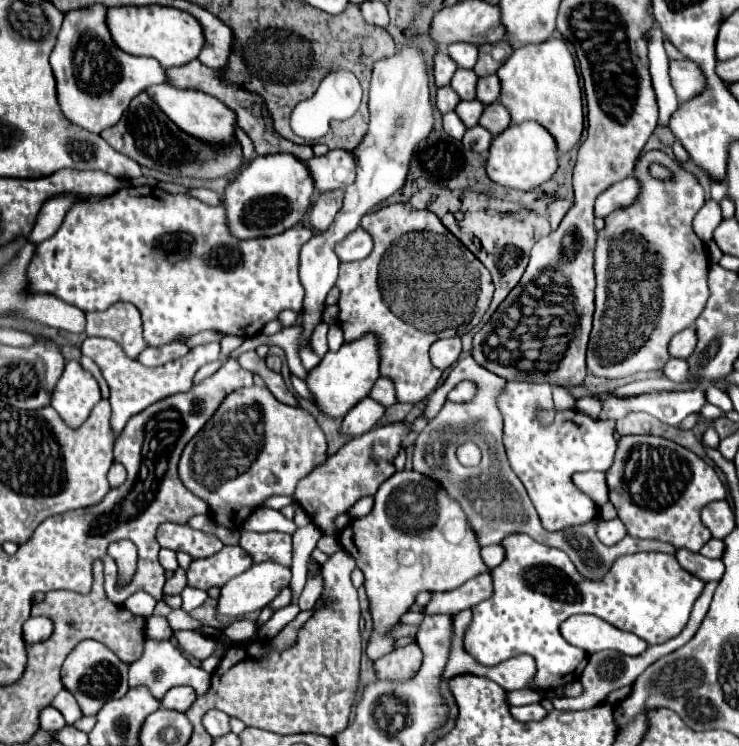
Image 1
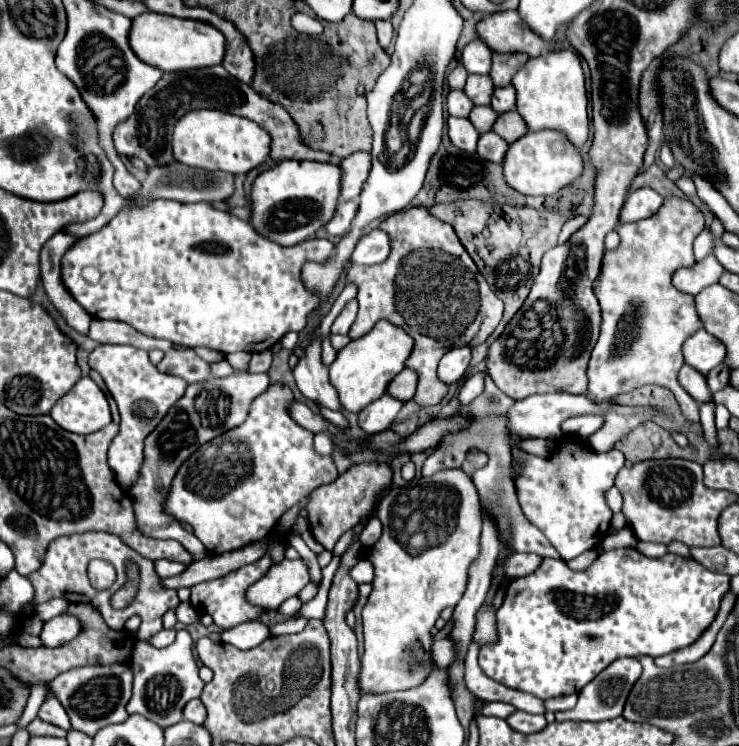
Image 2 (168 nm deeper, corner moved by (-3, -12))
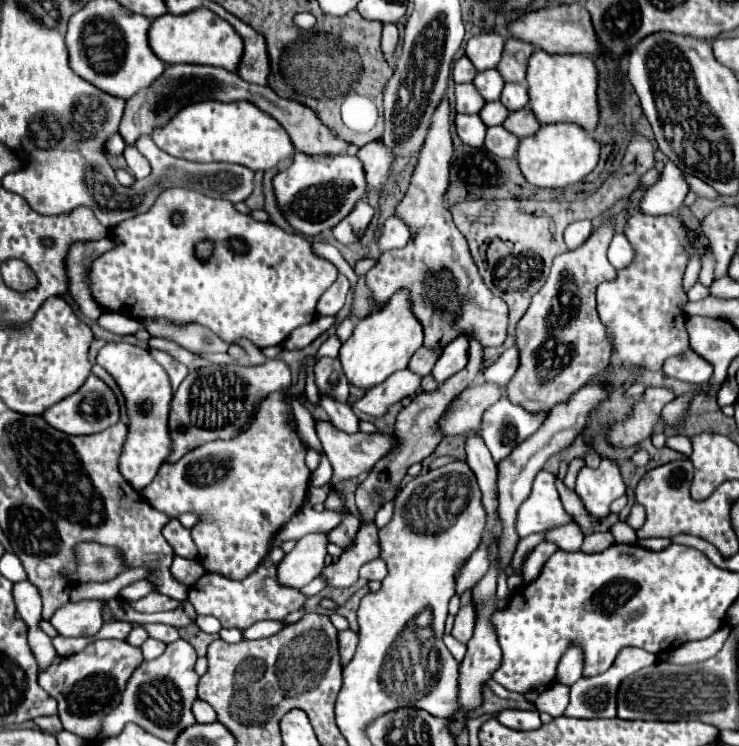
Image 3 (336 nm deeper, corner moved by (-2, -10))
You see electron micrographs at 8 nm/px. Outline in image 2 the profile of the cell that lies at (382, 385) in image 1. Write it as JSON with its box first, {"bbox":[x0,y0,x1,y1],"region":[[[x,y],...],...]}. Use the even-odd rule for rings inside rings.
{"bbox":[387,368,417,402],"region":[[[405,368],[391,380],[391,384],[387,386],[387,394],[391,394],[395,400],[407,402],[413,398],[415,388],[417,388],[417,376],[415,376],[415,372]]]}

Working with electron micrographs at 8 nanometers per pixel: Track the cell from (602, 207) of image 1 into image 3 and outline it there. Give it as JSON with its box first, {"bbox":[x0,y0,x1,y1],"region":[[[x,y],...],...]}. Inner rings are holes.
{"bbox":[640,162,690,216],"region":[[[668,162],[660,174],[660,180],[646,190],[640,208],[644,214],[654,214],[654,216],[674,214],[684,204],[688,192],[690,186],[684,178],[684,172],[678,170],[678,166],[674,166],[672,162]]]}

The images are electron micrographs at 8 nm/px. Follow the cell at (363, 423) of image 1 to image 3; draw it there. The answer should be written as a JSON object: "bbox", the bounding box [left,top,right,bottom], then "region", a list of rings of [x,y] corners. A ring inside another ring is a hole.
{"bbox":[351,368,422,416],"region":[[[410,368],[398,370],[378,386],[370,388],[364,394],[364,398],[356,400],[351,406],[370,416],[382,416],[388,410],[388,406],[392,406],[394,402],[400,402],[406,396],[414,396],[416,390],[420,388],[420,382],[422,382],[422,376],[412,372]]]}

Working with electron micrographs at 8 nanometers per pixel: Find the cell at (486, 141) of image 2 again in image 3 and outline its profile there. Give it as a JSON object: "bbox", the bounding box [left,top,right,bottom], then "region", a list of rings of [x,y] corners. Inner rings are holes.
{"bbox":[486,126,520,158],"region":[[[494,126],[494,128],[488,128],[486,132],[486,148],[498,154],[500,158],[514,158],[518,144],[520,144],[520,138],[510,134],[504,126]]]}

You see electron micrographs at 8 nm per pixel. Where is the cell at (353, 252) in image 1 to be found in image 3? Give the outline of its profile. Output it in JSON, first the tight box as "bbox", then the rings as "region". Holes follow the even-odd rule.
{"bbox":[378,216,410,252],"region":[[[392,216],[392,218],[388,218],[384,222],[384,232],[382,232],[382,236],[380,236],[378,242],[380,242],[382,252],[386,252],[386,250],[392,250],[392,248],[406,246],[408,240],[410,240],[410,228],[408,228],[408,224],[402,218]]]}

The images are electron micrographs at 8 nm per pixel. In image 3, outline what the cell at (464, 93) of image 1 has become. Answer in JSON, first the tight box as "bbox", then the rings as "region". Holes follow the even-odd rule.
{"bbox":[474,70,504,102],"region":[[[484,70],[478,72],[474,78],[474,86],[478,88],[478,92],[486,98],[486,102],[494,102],[500,98],[502,88],[504,88],[504,80],[500,76],[498,70]]]}

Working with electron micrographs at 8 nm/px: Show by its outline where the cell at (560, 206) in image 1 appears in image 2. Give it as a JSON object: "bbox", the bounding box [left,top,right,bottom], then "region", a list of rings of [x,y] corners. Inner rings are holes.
{"bbox":[559,214,587,244],"region":[[[581,214],[569,218],[569,220],[563,224],[563,230],[561,230],[561,234],[559,234],[559,244],[563,244],[563,242],[565,242],[575,230],[579,230],[585,222],[587,222],[587,216],[581,216]]]}

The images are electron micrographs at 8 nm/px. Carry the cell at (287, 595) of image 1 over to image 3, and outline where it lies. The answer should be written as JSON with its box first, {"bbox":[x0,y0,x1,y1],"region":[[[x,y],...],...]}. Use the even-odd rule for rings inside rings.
{"bbox":[324,522,380,588],"region":[[[362,522],[354,546],[344,550],[344,554],[324,568],[324,576],[328,578],[328,584],[334,588],[348,588],[358,582],[360,574],[358,570],[370,562],[380,558],[380,540],[378,540],[378,528],[374,522]]]}

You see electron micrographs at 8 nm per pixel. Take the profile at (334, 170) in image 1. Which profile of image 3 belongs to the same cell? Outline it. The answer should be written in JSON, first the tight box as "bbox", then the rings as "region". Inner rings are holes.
{"bbox":[358,140,394,188],"region":[[[374,140],[366,146],[362,146],[358,152],[358,158],[364,164],[368,186],[374,186],[374,188],[380,186],[388,178],[390,166],[394,162],[392,150],[382,140]]]}

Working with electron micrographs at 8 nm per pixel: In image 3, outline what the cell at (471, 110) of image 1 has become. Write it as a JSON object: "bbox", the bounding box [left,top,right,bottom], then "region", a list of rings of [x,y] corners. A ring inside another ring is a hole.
{"bbox":[480,102,510,126],"region":[[[488,102],[482,112],[480,118],[486,122],[486,126],[498,126],[506,120],[506,116],[510,114],[510,110],[502,104],[502,102]]]}

